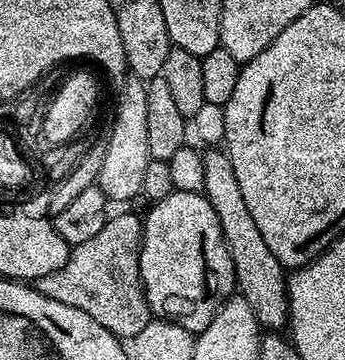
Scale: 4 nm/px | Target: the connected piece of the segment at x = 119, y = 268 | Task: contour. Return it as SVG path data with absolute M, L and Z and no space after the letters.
M134 214L107 217L104 228L100 228L96 236L71 249L68 260L59 270L33 279L34 289L52 300L60 300L60 304L88 312L96 324L108 328L108 332L120 340L134 339L152 319L138 263L138 254L142 251L143 225L139 215L138 218Z

